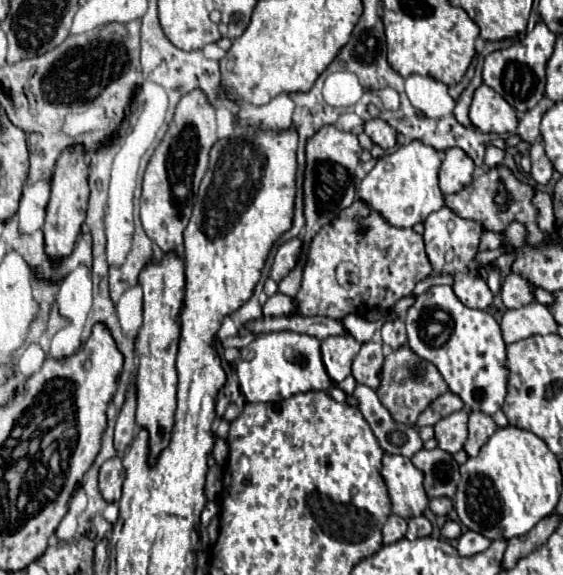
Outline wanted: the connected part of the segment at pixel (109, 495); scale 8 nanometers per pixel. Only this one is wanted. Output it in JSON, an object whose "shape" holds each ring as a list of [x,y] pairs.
{"shape":[[[112,457],[100,467],[100,493],[106,501],[114,501],[114,503],[118,501],[122,493],[124,477],[126,477],[126,469],[120,457]]]}

